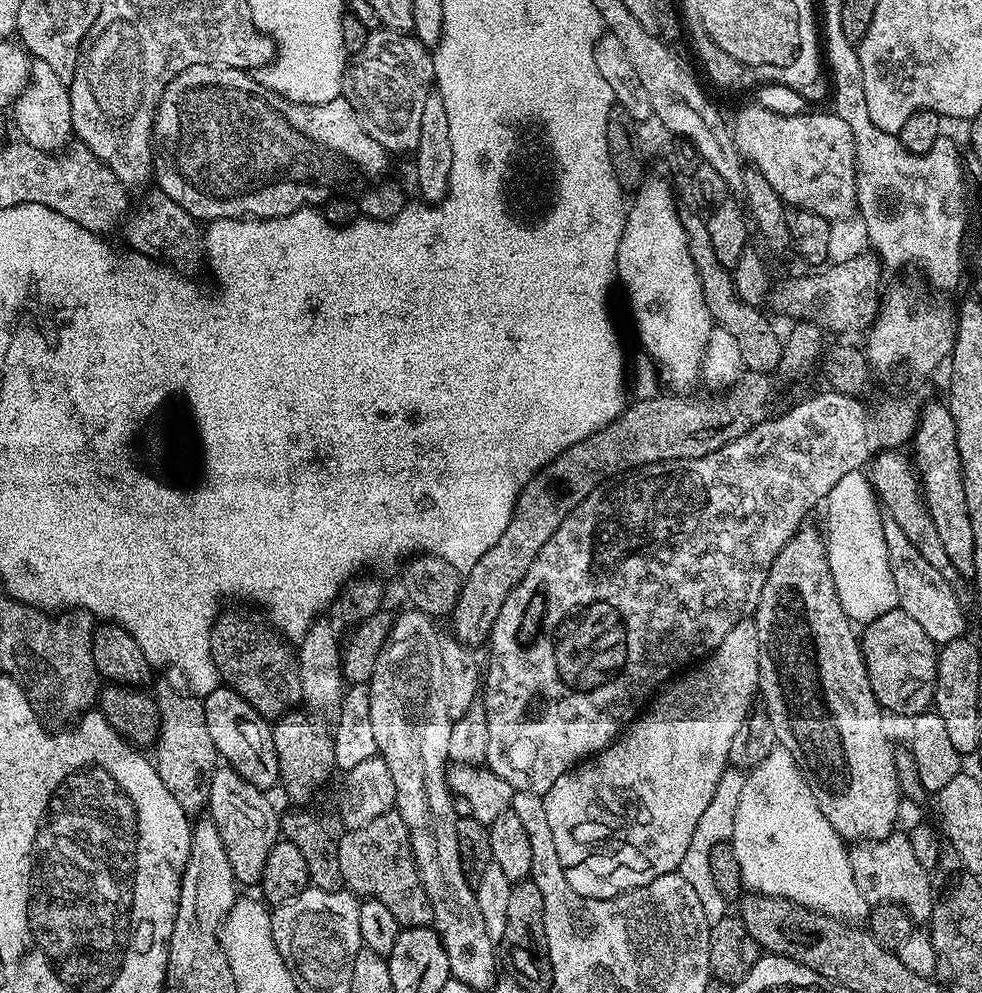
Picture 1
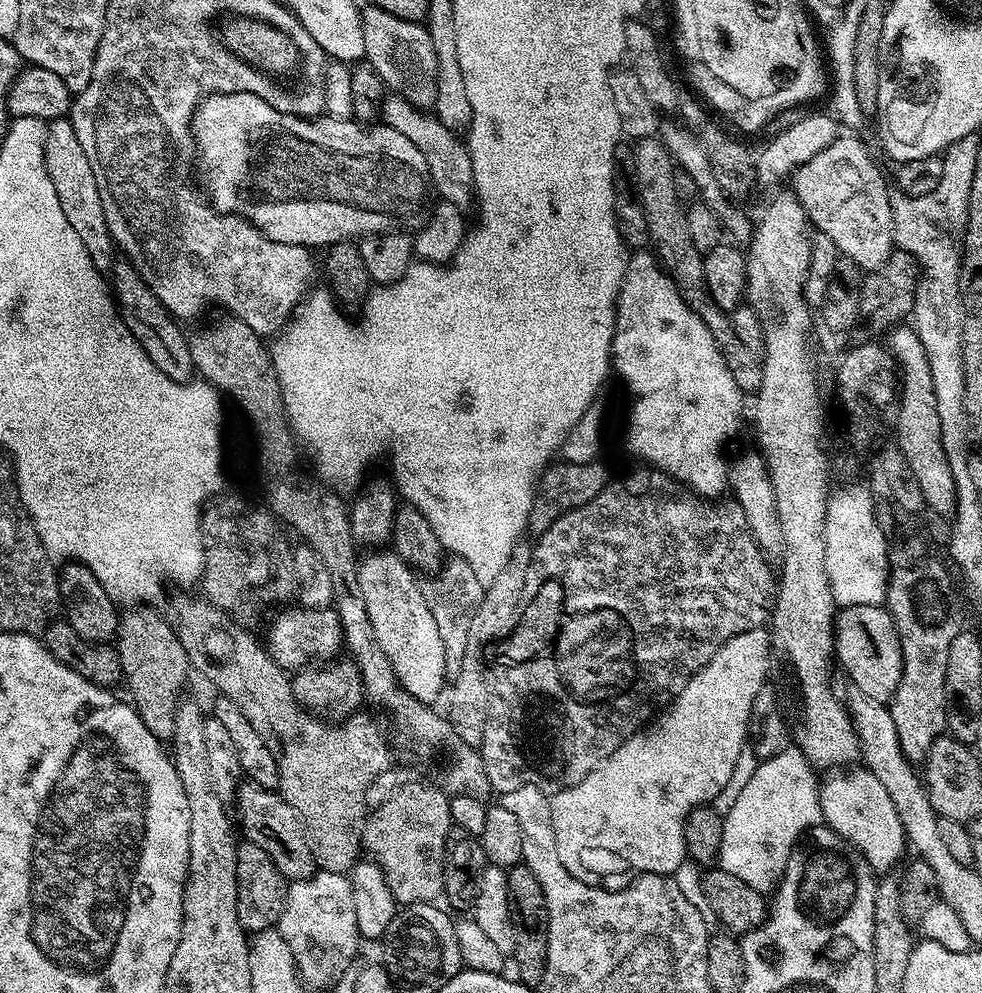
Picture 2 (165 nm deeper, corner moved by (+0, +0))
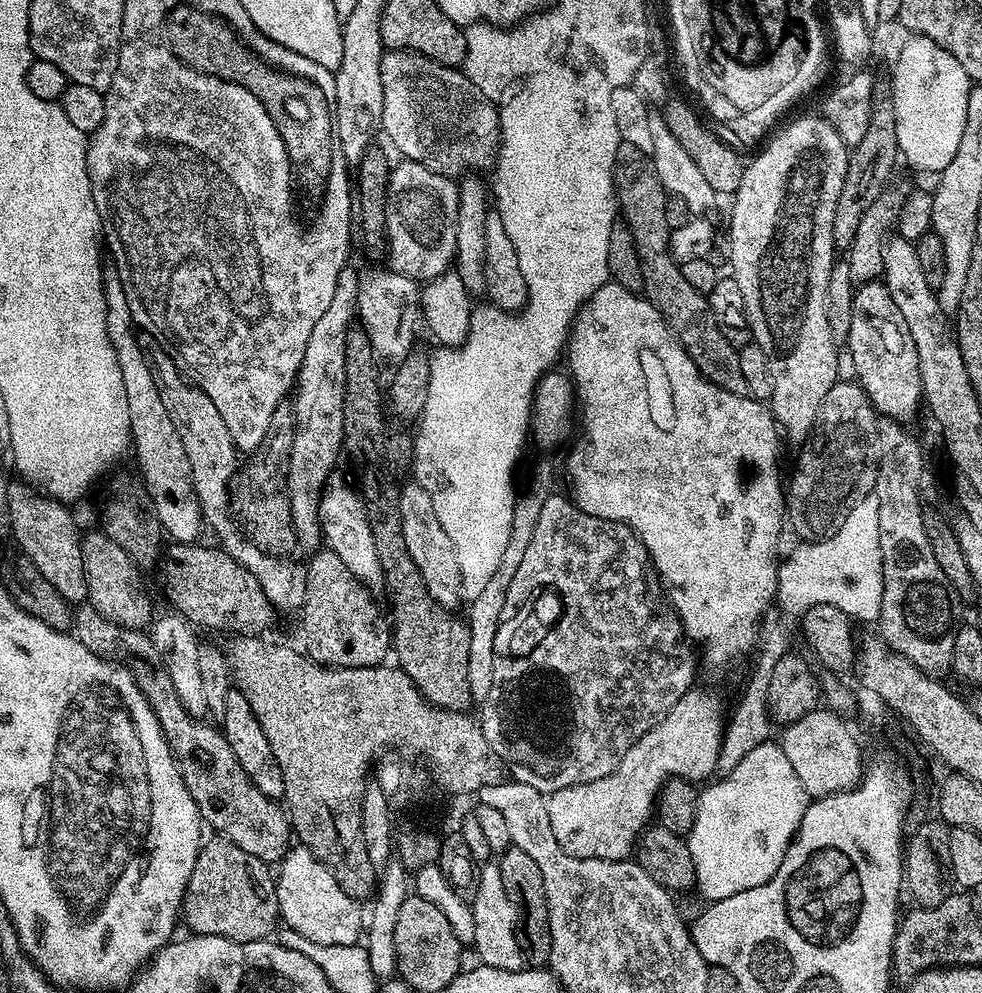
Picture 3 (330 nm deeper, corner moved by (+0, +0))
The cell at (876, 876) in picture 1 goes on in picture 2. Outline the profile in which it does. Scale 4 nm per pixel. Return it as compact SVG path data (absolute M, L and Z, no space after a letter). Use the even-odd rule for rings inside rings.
M848 766L843 770L832 770L819 781L820 814L823 823L832 828L841 838L857 848L866 858L873 873L884 874L899 862L906 852L904 827L890 802L890 794L874 778L874 774L863 766Z

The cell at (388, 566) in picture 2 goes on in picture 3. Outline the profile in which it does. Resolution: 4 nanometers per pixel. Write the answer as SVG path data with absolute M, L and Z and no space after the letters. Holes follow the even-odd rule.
M340 474L328 477L328 483L324 485L324 492L320 496L318 518L327 551L338 554L338 558L342 558L342 563L346 565L346 570L350 570L350 574L354 574L369 590L379 589L384 583L384 574L374 546L366 506L360 492L355 487L351 488Z

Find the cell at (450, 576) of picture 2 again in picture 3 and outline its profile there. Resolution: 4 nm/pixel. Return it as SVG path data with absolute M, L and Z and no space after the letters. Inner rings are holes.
M415 478L409 479L409 484L401 483L399 489L405 548L417 566L418 573L422 574L422 582L426 582L426 590L430 590L434 602L449 610L459 609L464 587L462 570L458 570L458 554L454 554L454 542L450 542L450 534L442 530L442 522L438 522L434 514L434 502L430 494Z

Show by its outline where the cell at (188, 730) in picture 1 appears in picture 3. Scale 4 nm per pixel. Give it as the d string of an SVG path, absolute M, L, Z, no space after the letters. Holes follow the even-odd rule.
M95 530L83 537L82 554L84 555L84 569L86 570L86 586L88 587L87 603L102 618L110 618L123 628L147 629L153 623L152 600L140 589L141 569L136 563L102 530Z

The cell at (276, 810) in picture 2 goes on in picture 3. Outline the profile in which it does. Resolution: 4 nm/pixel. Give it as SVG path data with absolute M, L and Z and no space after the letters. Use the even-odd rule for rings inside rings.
M90 606L75 609L74 635L94 654L103 656L105 660L117 660L128 669L138 690L142 690L146 702L150 702L150 710L154 710L158 718L158 726L180 768L186 790L190 790L190 798L194 798L198 806L201 821L216 831L213 833L242 846L246 854L254 854L254 858L269 866L283 860L290 851L288 839L291 841L294 836L287 811L277 801L266 798L266 794L250 782L246 770L238 766L238 758L234 758L234 750L230 750L230 742L226 742L219 727L211 728L204 724L208 722L191 716L184 709L164 661L152 645L151 635L138 628L118 626L110 622L110 618L102 618L102 614Z

